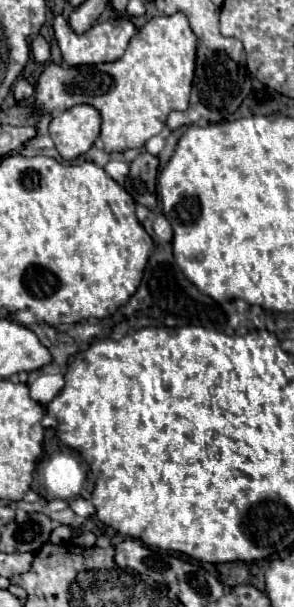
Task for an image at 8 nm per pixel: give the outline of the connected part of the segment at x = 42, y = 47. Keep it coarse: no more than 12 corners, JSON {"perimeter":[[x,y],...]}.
{"perimeter":[[37,35],[31,51],[37,63],[49,59],[49,43]]}

